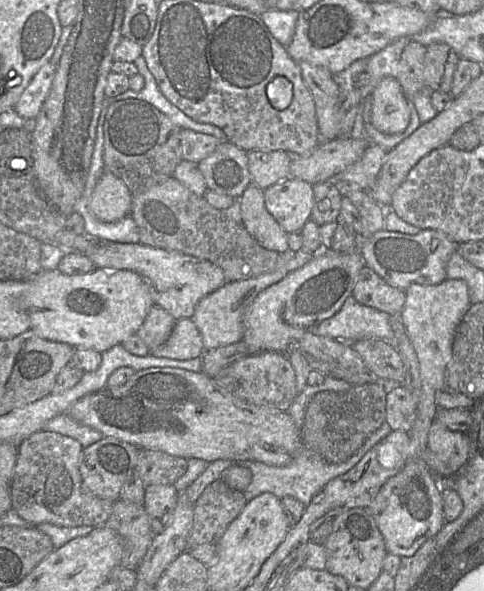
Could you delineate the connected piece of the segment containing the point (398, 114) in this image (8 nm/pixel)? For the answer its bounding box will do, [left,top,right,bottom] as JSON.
[370,76,410,134]

